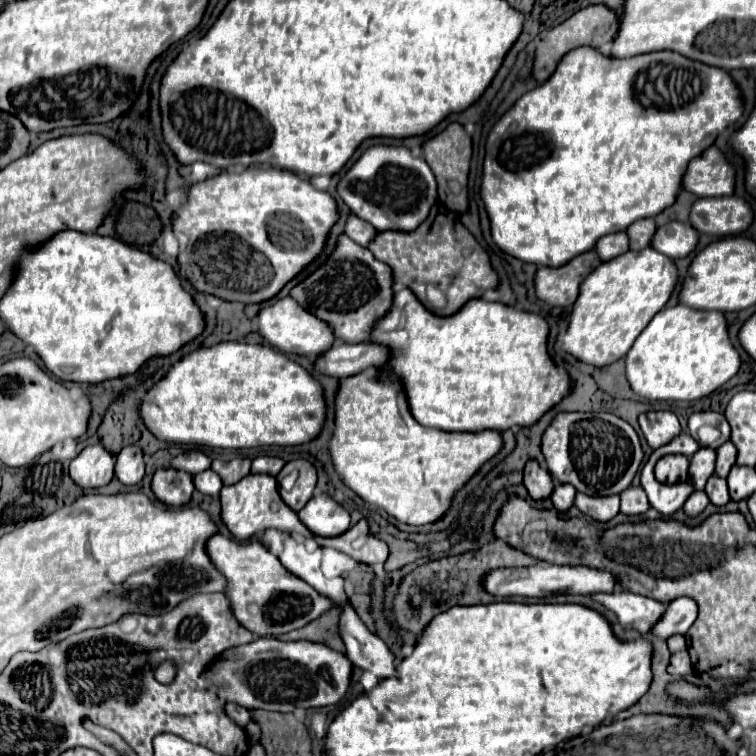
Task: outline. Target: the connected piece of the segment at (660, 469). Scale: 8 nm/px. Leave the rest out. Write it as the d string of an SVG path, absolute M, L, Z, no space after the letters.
M670 454L658 460L654 468L656 480L662 484L676 484L688 478L688 458L682 454Z

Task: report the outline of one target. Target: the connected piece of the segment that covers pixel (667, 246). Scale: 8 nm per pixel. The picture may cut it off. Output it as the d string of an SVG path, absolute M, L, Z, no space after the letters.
M668 222L658 228L650 240L650 246L668 258L684 258L698 244L698 232L690 224Z

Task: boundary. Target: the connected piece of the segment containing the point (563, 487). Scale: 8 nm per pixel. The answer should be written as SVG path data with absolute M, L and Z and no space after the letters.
M556 484L550 498L558 510L568 510L574 504L574 494L576 490L572 488L572 484Z

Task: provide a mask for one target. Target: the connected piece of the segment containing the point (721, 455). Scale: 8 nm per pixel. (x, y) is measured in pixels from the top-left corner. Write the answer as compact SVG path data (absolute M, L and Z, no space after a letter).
M728 440L728 442L724 442L720 448L716 448L716 476L726 478L734 462L736 462L736 448L734 448L734 444Z

